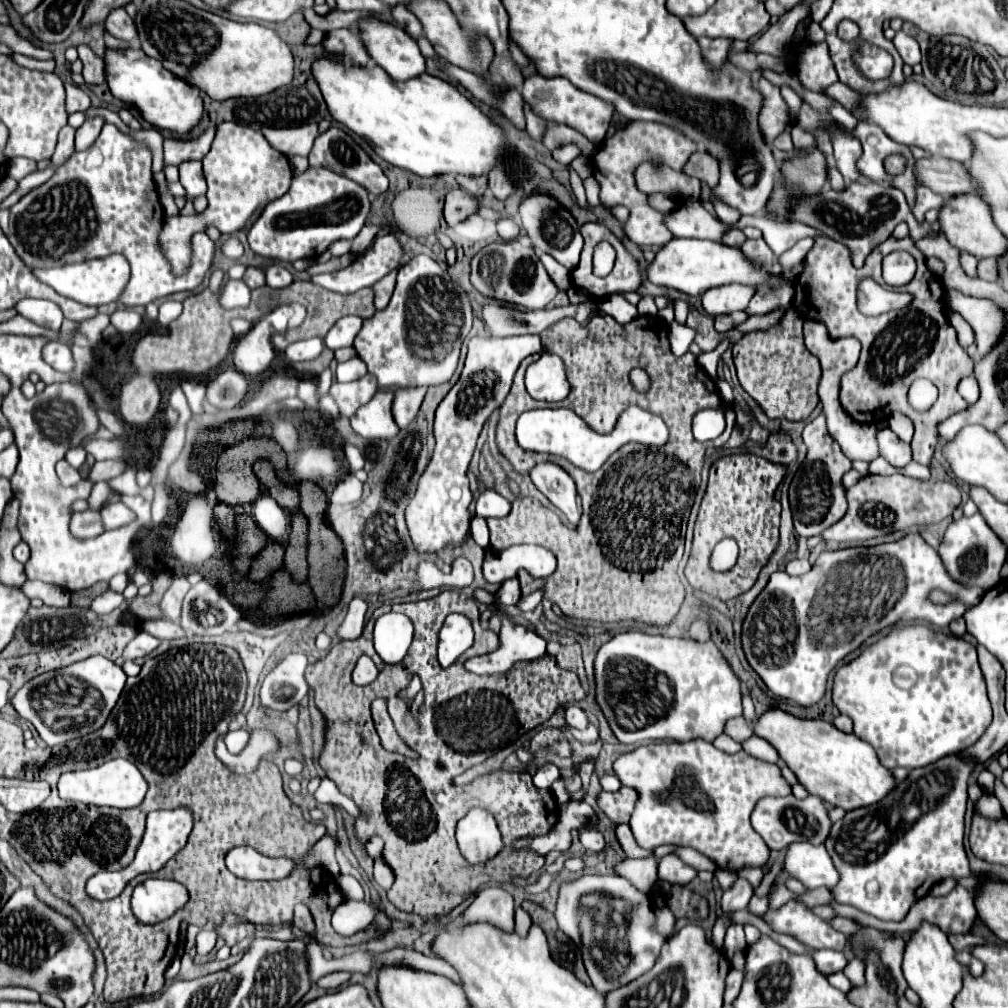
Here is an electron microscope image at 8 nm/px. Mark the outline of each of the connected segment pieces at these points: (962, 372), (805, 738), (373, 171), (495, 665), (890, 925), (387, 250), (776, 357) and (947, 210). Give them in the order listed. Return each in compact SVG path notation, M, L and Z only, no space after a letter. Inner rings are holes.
M826 236L816 238L814 248L806 254L802 260L804 268L798 274L798 280L804 284L804 292L810 300L810 304L816 308L816 320L822 322L828 330L828 336L832 338L842 338L856 336L862 342L862 356L850 372L846 372L840 380L840 404L842 408L856 420L856 422L866 422L866 424L878 424L880 420L886 420L890 412L902 412L912 418L916 426L916 434L912 438L912 458L918 464L928 466L938 432L936 432L936 422L964 410L968 404L964 398L956 392L956 384L972 374L974 362L966 354L966 350L960 346L956 338L954 326L948 322L946 314L946 302L944 302L944 288L938 276L934 276L928 266L924 254L914 246L910 238L904 240L886 240L872 254L868 254L868 262L864 268L854 268L852 266L852 256L850 250ZM894 250L906 250L908 254L914 256L918 270L914 280L910 280L906 286L888 286L882 280L882 258ZM862 278L874 278L880 286L888 290L898 290L898 292L910 292L914 294L912 304L908 308L888 312L876 318L868 318L860 314L856 306L856 288ZM916 378L928 378L938 386L938 400L928 412L916 412L908 404L908 388Z
M770 708L752 720L752 730L756 736L764 738L776 748L780 758L788 768L792 768L808 794L820 796L824 802L840 806L846 812L880 802L896 786L892 774L878 762L870 744L856 738L854 734L840 732L834 724L820 718L796 718L780 708Z
M330 128L326 130L324 134L320 134L314 142L314 148L312 148L312 154L308 156L308 162L310 166L316 166L316 168L328 168L328 170L334 170L336 174L344 174L346 178L352 178L354 182L358 182L360 186L364 186L372 196L378 196L382 192L388 190L388 178L384 176L384 172L380 170L378 164L374 164L368 154L342 130L338 128Z
M488 608L480 614L483 621L488 621L493 616L499 616L502 620L502 630L500 630L502 646L490 654L482 654L482 656L466 660L464 668L468 672L480 674L480 676L500 674L500 672L510 670L514 662L536 660L536 658L544 656L546 640L540 638L534 630L530 630L522 624L514 624L502 608L494 608L494 610Z
M956 886L946 896L940 896L940 898L926 896L912 906L912 910L902 922L882 922L878 928L902 934L906 930L916 930L922 920L928 920L940 926L946 934L970 932L976 920L974 892Z
M384 234L376 238L376 242L364 254L356 256L356 260L350 266L338 272L316 274L312 276L312 282L334 292L350 294L360 288L376 284L384 274L400 266L400 258L402 258L400 244L392 234Z
M786 310L780 322L768 330L756 330L744 334L736 342L736 356L734 366L738 370L738 380L742 388L764 408L768 418L788 418L792 412L792 420L806 420L818 404L818 382L820 382L820 362L814 354L810 354L804 346L802 338L802 318L796 310Z
M974 194L950 196L938 212L938 224L940 224L940 232L946 236L946 240L952 246L956 246L958 250L970 252L976 258L986 258L986 256L998 258L1006 250L1006 240L1002 232L996 228L996 224L992 222L990 208L984 202L980 202L980 198Z

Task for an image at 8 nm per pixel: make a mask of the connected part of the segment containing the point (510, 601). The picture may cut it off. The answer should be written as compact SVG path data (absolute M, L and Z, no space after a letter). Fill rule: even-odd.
M518 578L504 580L500 584L500 590L496 592L496 602L504 604L504 606L516 606L518 600L520 600L520 584L518 584Z

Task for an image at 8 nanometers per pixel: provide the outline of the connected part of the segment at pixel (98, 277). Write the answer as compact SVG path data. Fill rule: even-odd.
M112 254L106 258L96 258L96 260L86 260L80 264L66 264L62 268L38 268L32 270L42 282L52 286L58 294L68 296L80 304L86 306L100 306L108 302L118 302L120 294L124 292L124 286L128 284L130 278L130 264L124 256Z

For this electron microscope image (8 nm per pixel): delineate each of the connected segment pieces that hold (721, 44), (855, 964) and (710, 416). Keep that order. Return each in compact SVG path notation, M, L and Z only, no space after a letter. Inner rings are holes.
M698 38L702 58L714 68L722 66L722 62L728 58L726 54L728 54L728 48L732 46L732 42L734 42L732 38L714 38L714 40L712 38Z
M850 960L842 972L850 978L854 986L860 986L864 982L864 964L860 964L860 960Z
M722 402L722 406L718 408L706 408L706 410L700 410L696 416L694 416L694 438L700 440L700 442L708 442L708 440L714 440L718 438L722 432L724 432L724 412L726 408L732 408L732 404L728 402Z

